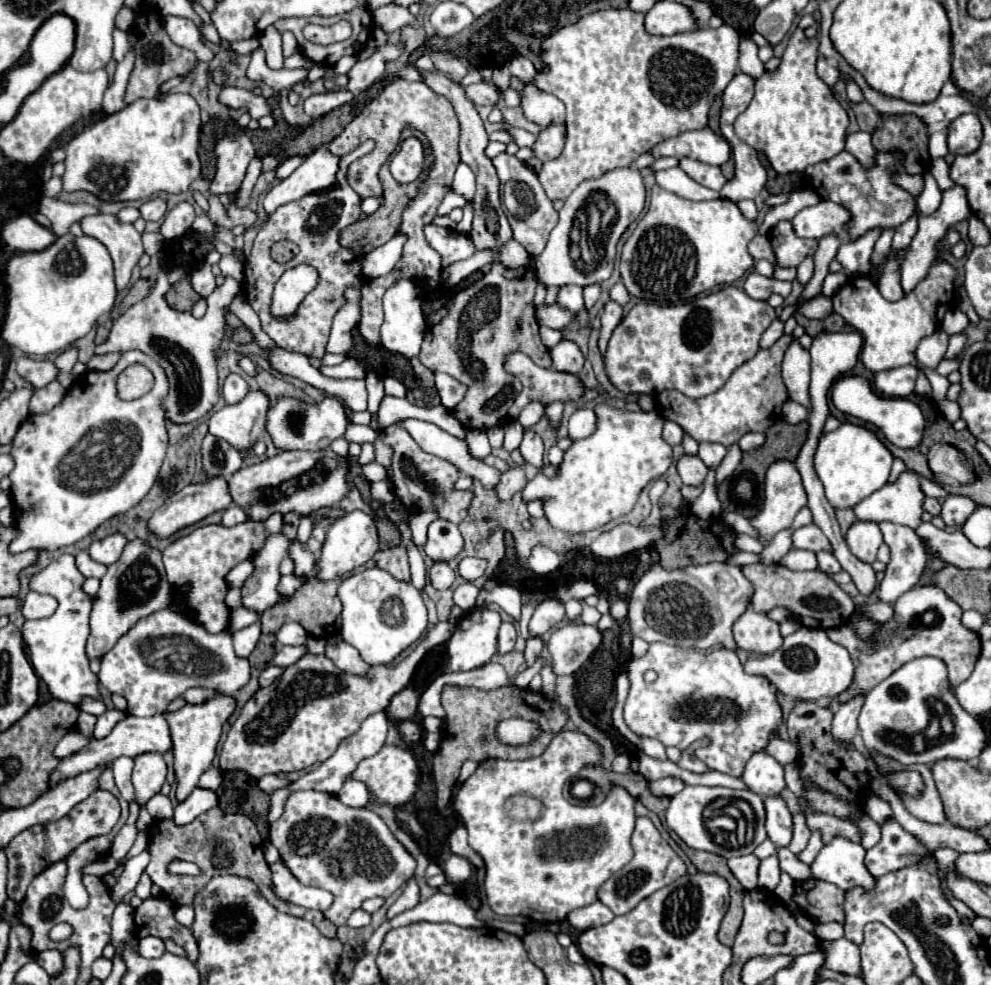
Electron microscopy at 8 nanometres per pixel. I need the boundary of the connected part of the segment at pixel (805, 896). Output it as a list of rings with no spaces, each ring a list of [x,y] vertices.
[[[798,881],[792,901],[816,923],[844,923],[844,891],[824,881]]]

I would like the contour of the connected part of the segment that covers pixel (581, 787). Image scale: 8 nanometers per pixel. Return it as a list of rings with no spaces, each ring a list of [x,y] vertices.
[[[578,779],[578,781],[574,781],[574,785],[572,785],[572,795],[574,795],[576,799],[582,799],[582,801],[592,799],[592,795],[594,795],[594,783],[588,781],[588,779]]]

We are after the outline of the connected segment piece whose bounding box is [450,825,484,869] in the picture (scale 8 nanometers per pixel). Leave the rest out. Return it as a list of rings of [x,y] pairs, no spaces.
[[[462,825],[456,831],[452,831],[452,835],[450,835],[450,849],[452,849],[452,853],[466,857],[474,867],[478,867],[478,869],[484,867],[484,861],[480,859],[480,855],[476,855],[476,851],[472,851],[472,847],[468,845],[468,833],[464,831]]]

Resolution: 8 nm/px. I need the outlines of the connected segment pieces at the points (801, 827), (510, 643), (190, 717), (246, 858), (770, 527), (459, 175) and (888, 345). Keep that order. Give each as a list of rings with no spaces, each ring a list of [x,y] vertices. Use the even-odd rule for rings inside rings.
[[[802,811],[796,813],[796,815],[792,817],[792,821],[794,821],[794,835],[792,835],[792,841],[790,841],[788,849],[790,849],[792,853],[800,853],[800,851],[804,849],[804,843],[806,843],[808,837],[810,837],[810,829],[808,829],[808,825],[806,825],[806,815],[804,815]]]
[[[504,623],[498,631],[498,655],[506,655],[514,649],[516,643],[516,627],[514,623]]]
[[[218,695],[216,699],[208,699],[208,703],[202,705],[186,705],[176,713],[164,713],[170,733],[172,733],[172,743],[174,743],[174,773],[176,773],[176,801],[186,801],[188,795],[194,791],[200,775],[212,765],[212,759],[216,755],[216,745],[222,733],[224,721],[232,715],[234,711],[234,699]]]
[[[214,807],[212,811],[206,811],[204,815],[196,817],[190,825],[184,827],[176,827],[170,819],[168,821],[154,821],[152,823],[152,833],[148,833],[150,837],[150,851],[152,851],[152,861],[146,867],[146,873],[150,875],[150,879],[162,887],[162,891],[166,893],[166,897],[174,903],[174,905],[192,906],[194,897],[200,887],[204,887],[204,883],[208,883],[208,879],[216,877],[216,875],[238,875],[238,877],[248,877],[252,879],[258,889],[262,891],[262,895],[282,913],[306,919],[310,923],[316,925],[316,929],[328,937],[328,939],[336,939],[336,927],[324,919],[324,915],[320,911],[312,911],[312,909],[304,909],[300,905],[282,901],[276,893],[274,893],[274,883],[270,877],[270,869],[268,863],[264,861],[264,847],[262,847],[262,839],[258,835],[256,825],[246,817],[246,815],[232,815],[232,813],[224,813],[220,807]],[[178,859],[178,861],[192,861],[200,867],[200,875],[190,877],[190,875],[174,875],[168,873],[168,865]]]
[[[772,463],[766,471],[766,479],[764,479],[764,505],[748,517],[750,525],[758,531],[758,541],[768,547],[774,539],[774,535],[782,529],[788,529],[796,517],[796,513],[806,505],[806,491],[800,483],[800,473],[796,471],[794,463]]]
[[[460,163],[458,169],[456,169],[456,175],[454,175],[454,181],[452,181],[452,189],[468,199],[474,197],[474,191],[476,191],[476,181],[474,181],[474,173],[468,165]]]
[[[938,259],[932,265],[932,271],[912,295],[904,295],[900,303],[888,303],[882,299],[876,285],[868,285],[868,277],[852,277],[848,283],[832,297],[834,311],[844,317],[844,321],[854,327],[862,339],[862,365],[870,373],[890,371],[902,365],[914,365],[916,363],[916,347],[920,339],[932,335],[940,329],[944,313],[948,309],[954,309],[956,305],[956,285],[954,285],[956,271],[942,259]]]

